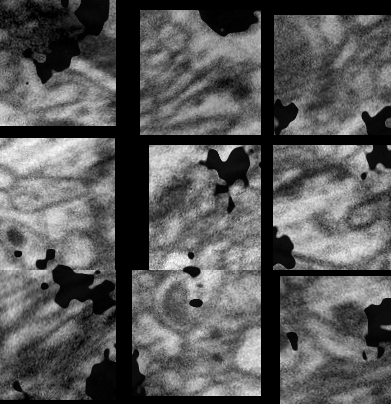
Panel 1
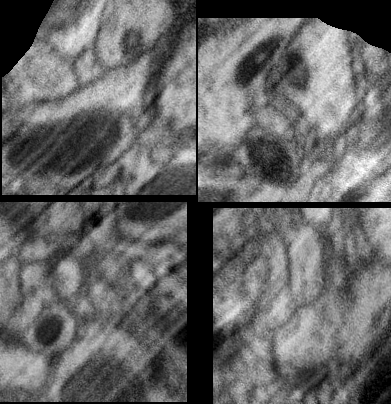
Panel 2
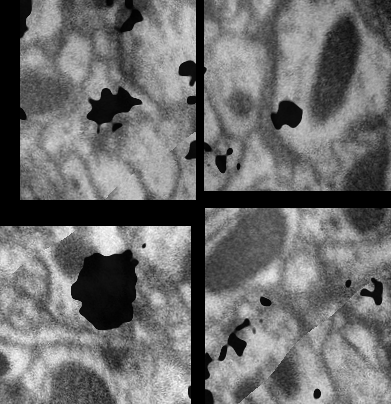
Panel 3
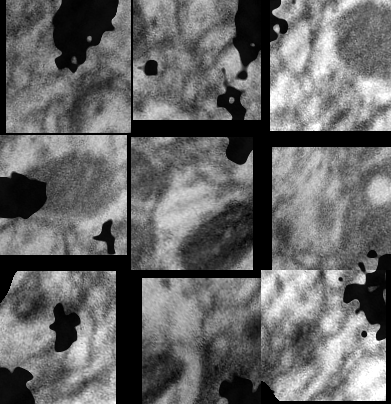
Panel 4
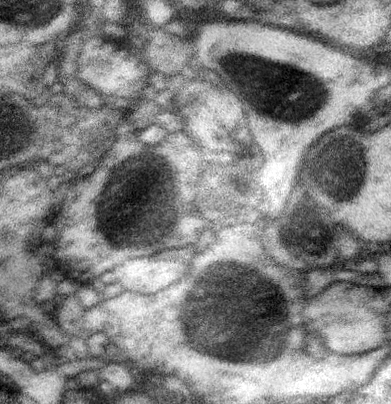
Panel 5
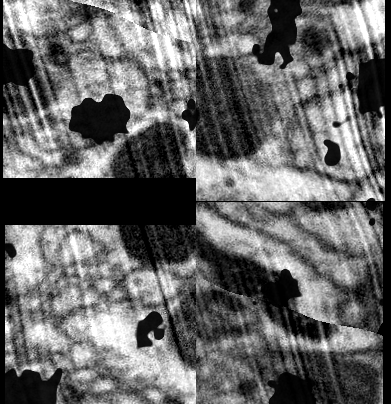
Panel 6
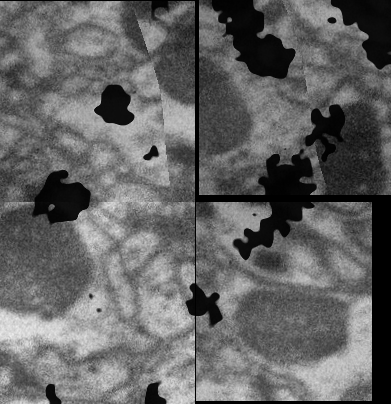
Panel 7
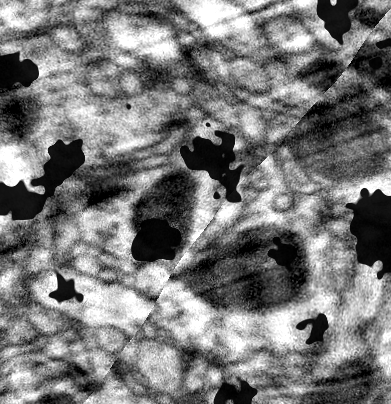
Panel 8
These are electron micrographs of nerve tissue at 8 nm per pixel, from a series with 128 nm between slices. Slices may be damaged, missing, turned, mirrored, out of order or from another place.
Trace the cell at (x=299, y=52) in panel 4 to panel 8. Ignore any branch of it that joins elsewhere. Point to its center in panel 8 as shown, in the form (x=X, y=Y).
(x=154, y=279)

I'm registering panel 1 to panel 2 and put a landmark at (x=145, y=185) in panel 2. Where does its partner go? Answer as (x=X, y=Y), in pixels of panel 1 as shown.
(x=69, y=118)

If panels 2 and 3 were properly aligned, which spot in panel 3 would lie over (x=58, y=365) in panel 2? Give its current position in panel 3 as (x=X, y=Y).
(x=27, y=393)

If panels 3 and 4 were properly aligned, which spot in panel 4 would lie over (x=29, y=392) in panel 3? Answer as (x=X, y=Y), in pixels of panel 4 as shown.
(x=368, y=242)

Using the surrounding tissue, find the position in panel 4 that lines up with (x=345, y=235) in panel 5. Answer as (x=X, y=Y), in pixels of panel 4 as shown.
(x=370, y=342)

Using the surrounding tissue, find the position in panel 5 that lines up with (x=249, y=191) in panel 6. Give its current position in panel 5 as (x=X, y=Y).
(x=279, y=380)

